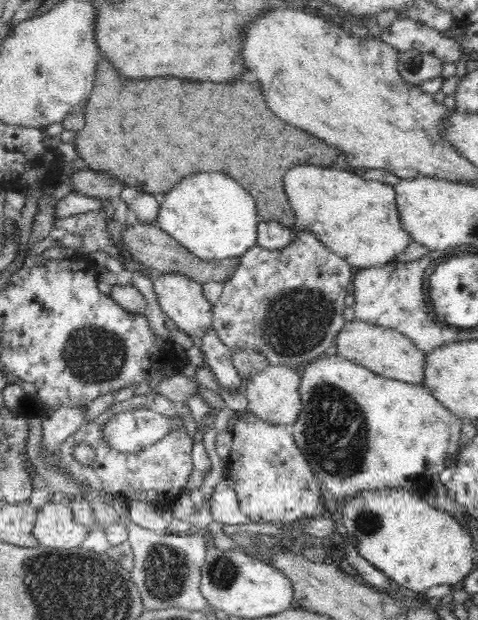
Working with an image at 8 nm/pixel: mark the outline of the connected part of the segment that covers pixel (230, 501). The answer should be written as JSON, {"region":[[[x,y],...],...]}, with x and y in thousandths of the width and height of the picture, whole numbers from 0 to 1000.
{"region":[[[467,771],[450,784],[450,794],[441,803],[441,826],[448,839],[479,853],[483,848],[525,842],[519,831],[504,823],[492,781],[481,771]]]}

